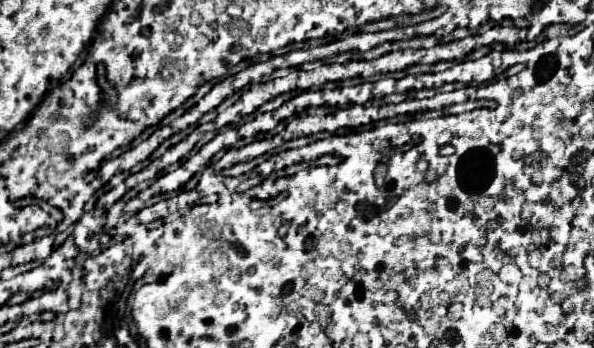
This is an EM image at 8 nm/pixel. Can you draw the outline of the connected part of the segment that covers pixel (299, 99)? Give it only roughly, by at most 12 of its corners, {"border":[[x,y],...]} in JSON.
{"border":[[303,92],[273,113],[279,119],[293,110],[324,105],[321,92]]}

